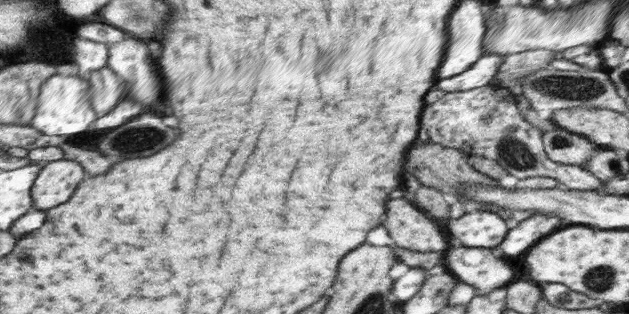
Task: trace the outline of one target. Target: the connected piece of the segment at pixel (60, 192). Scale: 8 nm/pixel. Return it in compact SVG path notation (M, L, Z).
M64 158L46 163L32 189L34 208L48 211L68 202L84 178L84 168L76 160Z

